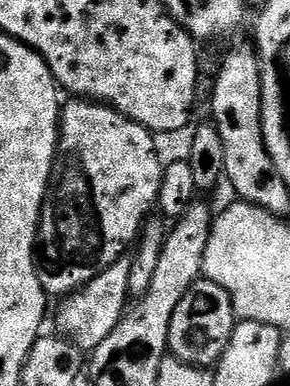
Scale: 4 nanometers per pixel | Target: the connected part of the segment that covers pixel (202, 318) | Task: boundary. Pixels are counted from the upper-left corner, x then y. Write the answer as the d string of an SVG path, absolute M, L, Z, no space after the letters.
M199 279L184 299L180 299L180 307L176 307L172 315L172 323L168 327L169 352L189 365L217 366L228 347L228 339L232 339L235 324L236 314L230 293L216 283Z

